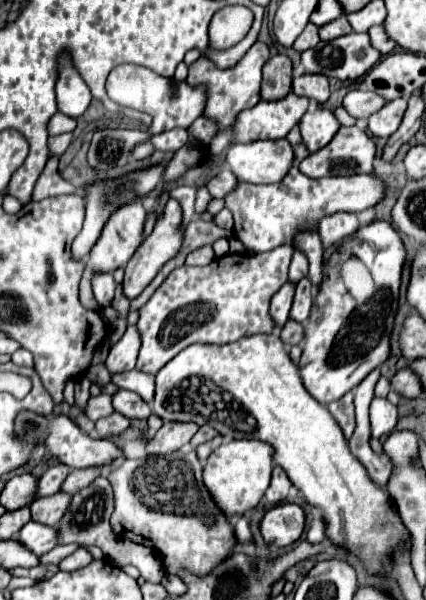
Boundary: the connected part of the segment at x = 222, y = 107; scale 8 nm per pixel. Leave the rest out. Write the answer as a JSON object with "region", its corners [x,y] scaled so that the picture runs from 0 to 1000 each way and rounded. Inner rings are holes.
{"region":[[[606,73],[582,83],[582,90],[563,100],[559,110],[540,117],[512,113],[493,97],[469,93],[455,107],[446,107],[446,123],[441,137],[446,143],[484,143],[484,187],[474,190],[479,197],[493,197],[512,207],[512,217],[531,217],[549,210],[549,197],[559,193],[563,183],[592,180],[610,170],[610,137],[615,137],[615,110],[634,97],[634,83],[624,73]]]}

